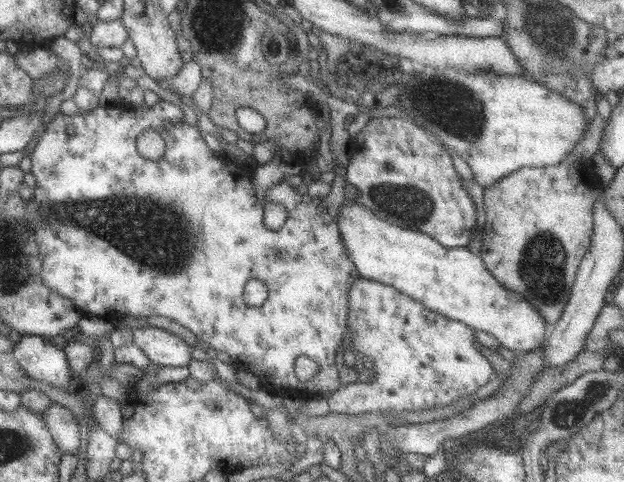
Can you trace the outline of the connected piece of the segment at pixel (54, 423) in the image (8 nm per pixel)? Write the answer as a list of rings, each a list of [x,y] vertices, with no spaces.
[[[54,402],[43,417],[48,421],[57,445],[65,454],[77,456],[81,449],[81,427],[72,410]]]

